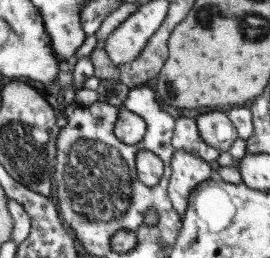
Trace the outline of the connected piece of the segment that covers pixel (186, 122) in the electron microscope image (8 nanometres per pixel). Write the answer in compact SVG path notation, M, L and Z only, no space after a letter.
M179 116L174 120L172 139L174 151L185 151L206 163L216 160L219 150L203 144L199 138L196 123L193 118Z

